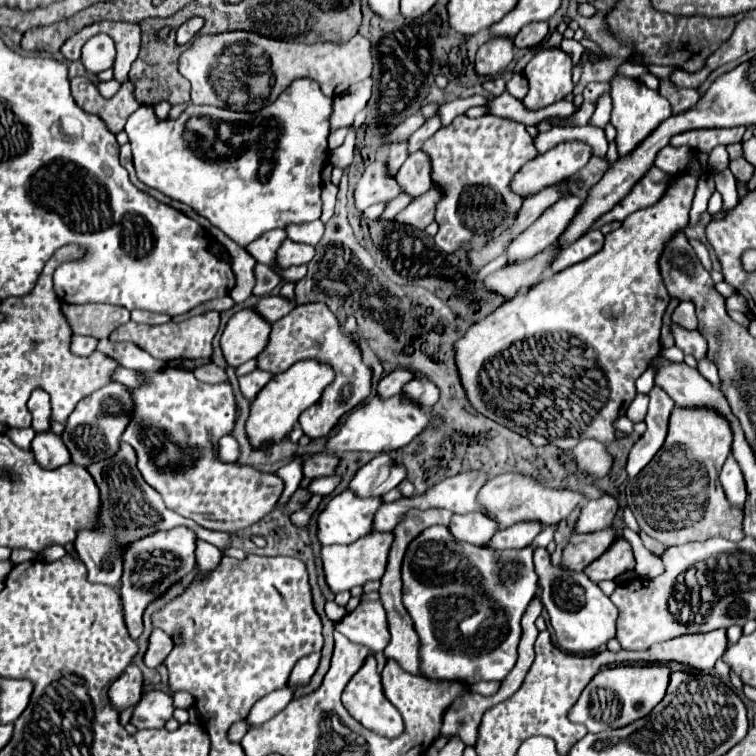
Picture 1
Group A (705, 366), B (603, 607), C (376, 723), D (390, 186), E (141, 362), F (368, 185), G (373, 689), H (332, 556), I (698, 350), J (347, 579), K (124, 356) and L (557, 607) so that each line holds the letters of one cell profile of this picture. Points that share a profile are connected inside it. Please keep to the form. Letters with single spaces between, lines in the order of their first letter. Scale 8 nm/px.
A
B L
C G
D F
E K
H J
I

